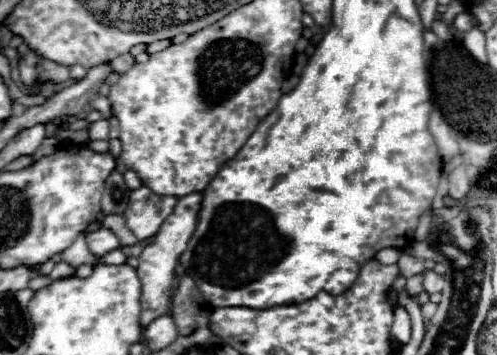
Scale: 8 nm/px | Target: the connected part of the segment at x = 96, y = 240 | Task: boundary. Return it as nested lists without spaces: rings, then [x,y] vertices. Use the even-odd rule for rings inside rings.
[[[99,228],[97,232],[89,232],[85,238],[87,238],[89,250],[95,256],[105,256],[107,252],[111,252],[115,248],[121,248],[119,238],[111,230],[107,230],[107,228]]]

